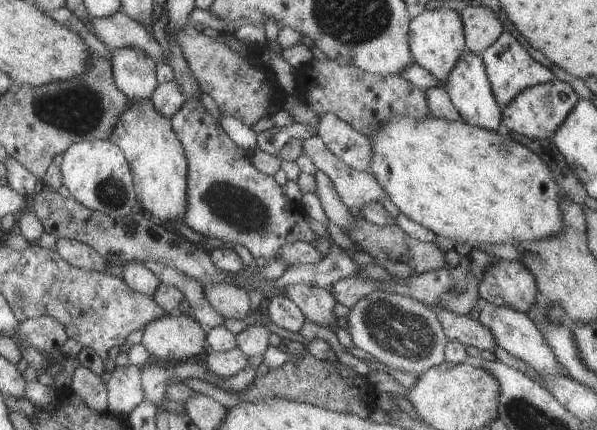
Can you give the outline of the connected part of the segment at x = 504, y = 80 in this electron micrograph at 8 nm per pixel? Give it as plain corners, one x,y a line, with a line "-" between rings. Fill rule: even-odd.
502,32
499,38
479,54
483,61
485,74
491,87
491,92
497,101
500,108
507,106
519,92
523,92
525,88
531,88
536,84
545,84
546,82
552,82
553,74
545,66
541,66
538,62
535,62
527,50
521,46
509,32

